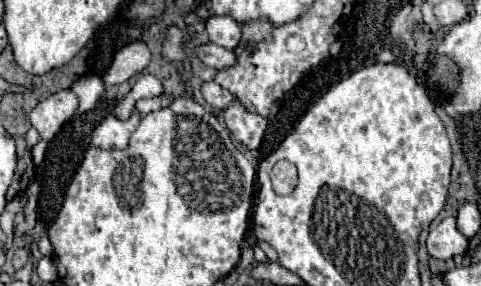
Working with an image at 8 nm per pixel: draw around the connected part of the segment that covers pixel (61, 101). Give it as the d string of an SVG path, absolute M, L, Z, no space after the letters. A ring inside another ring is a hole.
M61 90L45 100L41 100L29 114L31 124L37 128L40 141L31 149L34 165L42 164L49 140L59 132L63 122L67 122L79 106L77 96L71 90Z

